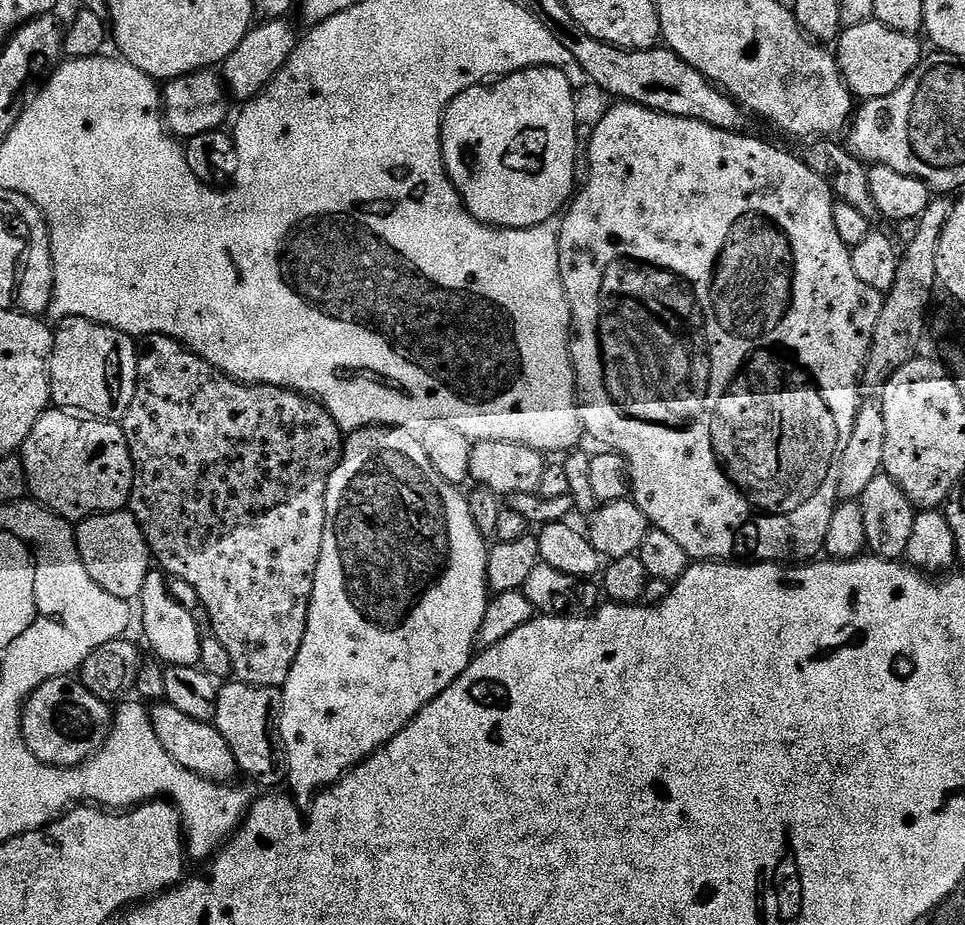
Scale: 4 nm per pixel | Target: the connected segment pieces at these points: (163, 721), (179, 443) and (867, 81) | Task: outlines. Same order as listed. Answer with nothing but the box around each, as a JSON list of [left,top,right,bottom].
[[150,702,238,784],[122,336,345,689],[834,18,922,101]]

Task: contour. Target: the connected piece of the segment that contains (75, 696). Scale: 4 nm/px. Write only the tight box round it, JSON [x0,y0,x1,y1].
[20,675,113,768]

